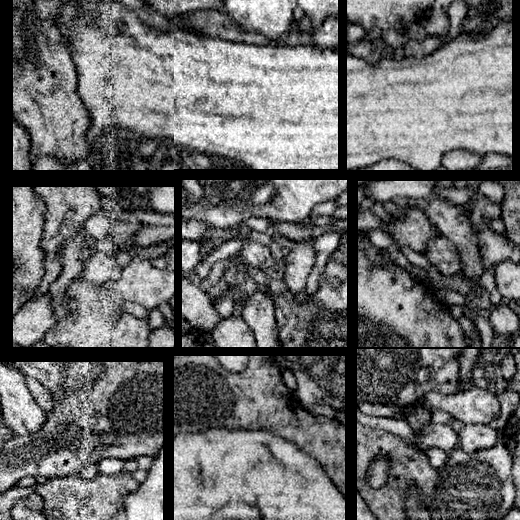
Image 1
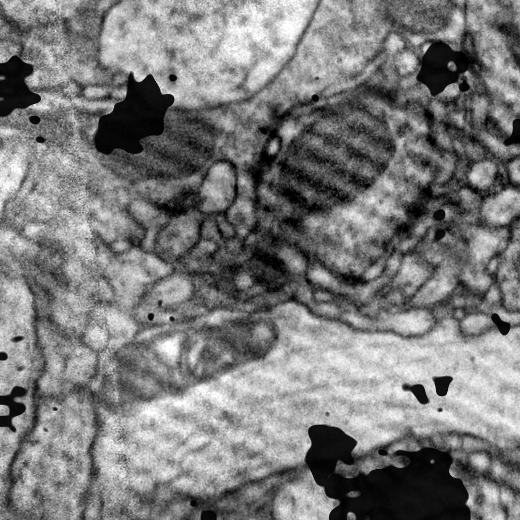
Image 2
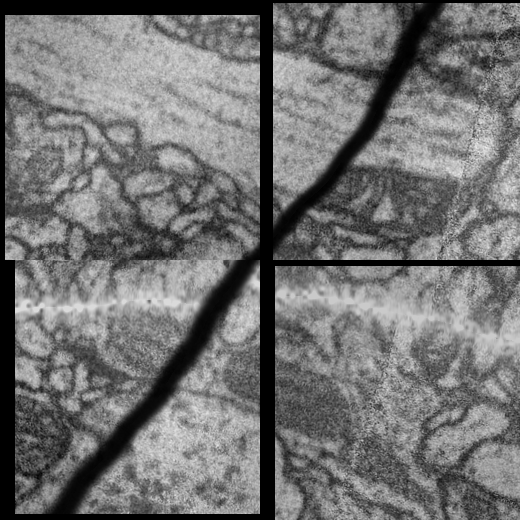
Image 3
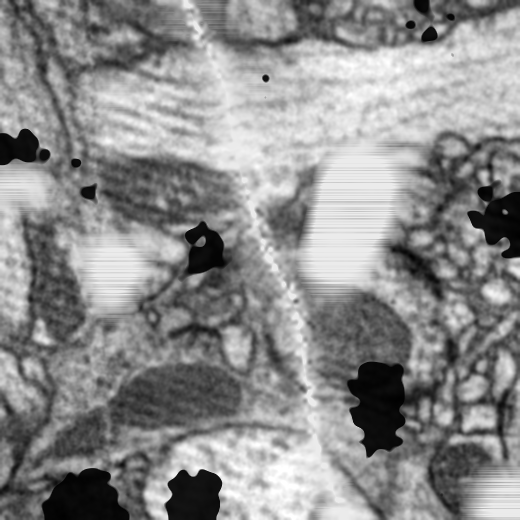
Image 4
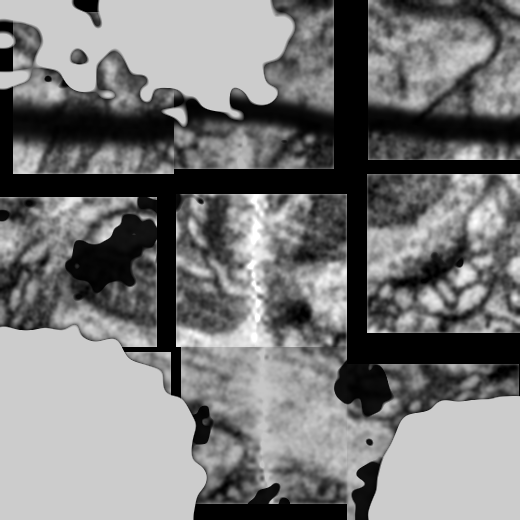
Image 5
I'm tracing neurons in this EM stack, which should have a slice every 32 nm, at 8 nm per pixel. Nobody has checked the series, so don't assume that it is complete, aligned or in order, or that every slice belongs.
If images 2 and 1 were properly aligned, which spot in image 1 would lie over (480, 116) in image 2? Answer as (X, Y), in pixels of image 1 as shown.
(510, 371)

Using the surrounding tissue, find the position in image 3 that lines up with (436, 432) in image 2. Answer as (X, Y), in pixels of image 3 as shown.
(197, 49)

